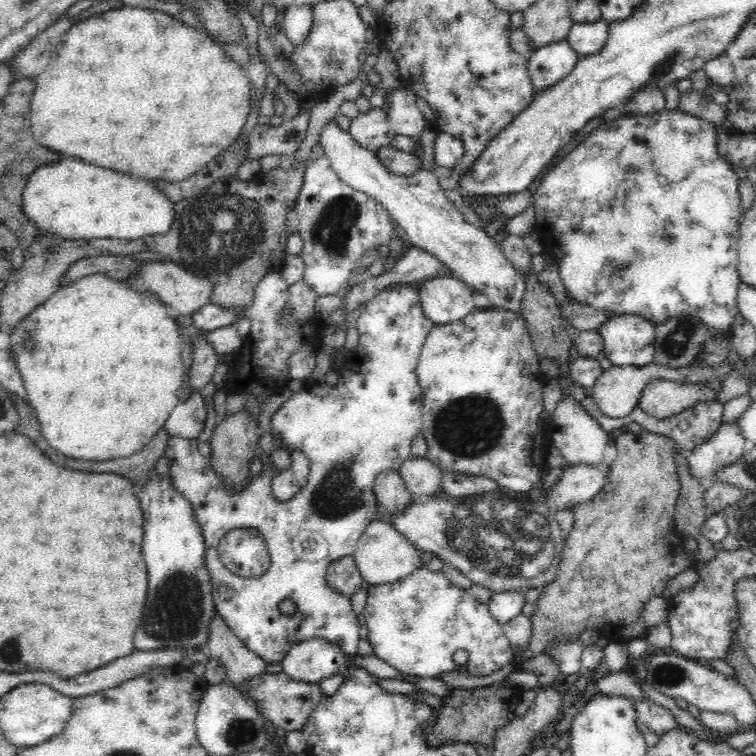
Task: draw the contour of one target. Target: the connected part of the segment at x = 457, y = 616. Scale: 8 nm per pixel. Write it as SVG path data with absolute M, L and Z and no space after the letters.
M422 566L410 576L394 584L370 585L366 589L366 606L363 615L367 624L367 639L373 653L404 675L436 677L440 672L450 675L457 668L454 654L466 650L468 672L476 677L492 674L510 663L513 648L501 624L492 618L486 603L480 603L469 591L453 584L443 572L431 572Z

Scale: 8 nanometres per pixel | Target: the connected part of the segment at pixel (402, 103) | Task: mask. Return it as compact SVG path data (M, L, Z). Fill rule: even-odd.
M397 89L389 96L387 114L395 134L412 137L424 130L424 117L416 107L417 98L409 89Z

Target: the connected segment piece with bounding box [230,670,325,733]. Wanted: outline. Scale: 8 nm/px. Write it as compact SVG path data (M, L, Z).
M283 670L279 673L257 674L239 685L231 683L230 685L238 690L246 702L253 705L266 722L287 733L300 731L306 724L312 709L325 697L319 683L292 680Z

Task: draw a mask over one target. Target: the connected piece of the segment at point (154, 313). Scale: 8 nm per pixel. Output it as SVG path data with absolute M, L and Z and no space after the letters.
M92 274L92 276L86 276L82 280L76 280L74 284L59 288L48 300L40 304L30 316L26 316L14 330L10 330L10 351L16 357L27 401L36 413L40 431L44 434L46 442L54 450L58 450L60 454L66 454L68 458L74 458L74 460L107 462L139 454L154 439L154 436L167 422L172 410L181 402L178 399L178 392L181 391L182 384L184 384L186 372L181 359L184 343L178 335L173 319L174 314L154 295L146 294L143 289L139 291L128 289L122 281L110 280L108 276L103 274Z

